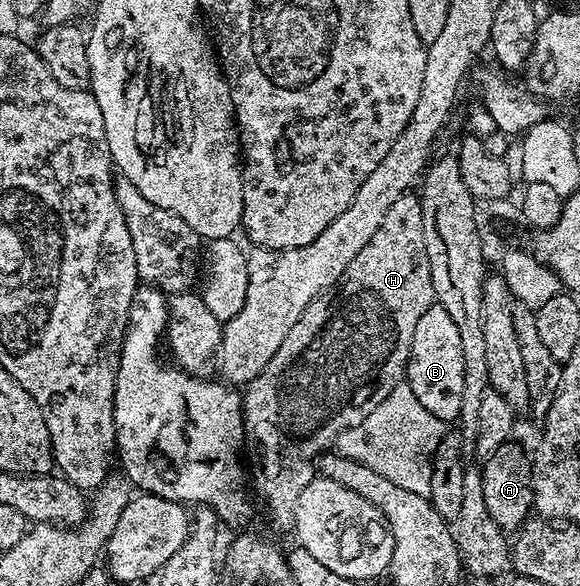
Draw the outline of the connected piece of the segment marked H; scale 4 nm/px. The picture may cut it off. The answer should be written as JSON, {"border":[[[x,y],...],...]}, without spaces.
{"border":[[[407,194],[396,198],[396,202],[392,202],[392,210],[388,210],[388,214],[384,214],[384,222],[380,222],[380,230],[376,230],[376,234],[372,234],[372,242],[368,242],[368,246],[364,246],[364,250],[360,250],[360,254],[356,254],[356,258],[352,258],[352,262],[348,262],[348,270],[344,270],[344,274],[332,290],[323,292],[306,307],[304,314],[300,314],[296,326],[292,326],[292,330],[288,330],[288,338],[284,338],[284,342],[280,342],[280,350],[276,350],[276,354],[272,354],[268,366],[264,366],[262,373],[256,378],[252,378],[241,393],[242,420],[246,423],[244,436],[249,447],[251,444],[255,454],[258,455],[258,465],[255,466],[254,472],[252,468],[252,488],[253,491],[255,488],[262,495],[262,500],[266,503],[266,508],[270,511],[272,519],[293,521],[300,494],[304,491],[304,486],[308,486],[308,482],[312,482],[316,475],[315,461],[318,457],[331,451],[337,445],[340,434],[344,434],[344,430],[352,430],[352,426],[360,426],[360,422],[364,422],[364,418],[368,418],[368,414],[372,414],[372,410],[376,410],[376,406],[380,406],[380,402],[384,402],[384,398],[388,398],[388,394],[392,394],[395,386],[403,383],[406,363],[412,350],[412,330],[416,330],[416,322],[420,322],[424,310],[428,310],[435,302],[432,270],[428,262],[428,250],[424,246],[422,202],[417,195]]]}

